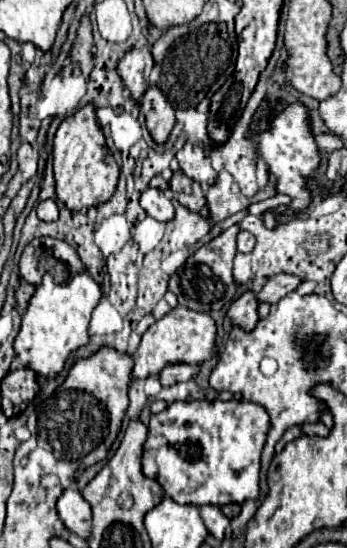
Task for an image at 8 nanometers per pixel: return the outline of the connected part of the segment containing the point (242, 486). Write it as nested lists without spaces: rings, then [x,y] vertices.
[[[248,400],[172,402],[164,412],[150,418],[142,458],[144,474],[158,480],[178,504],[224,506],[256,500],[260,496],[260,454],[268,424],[266,408]]]

